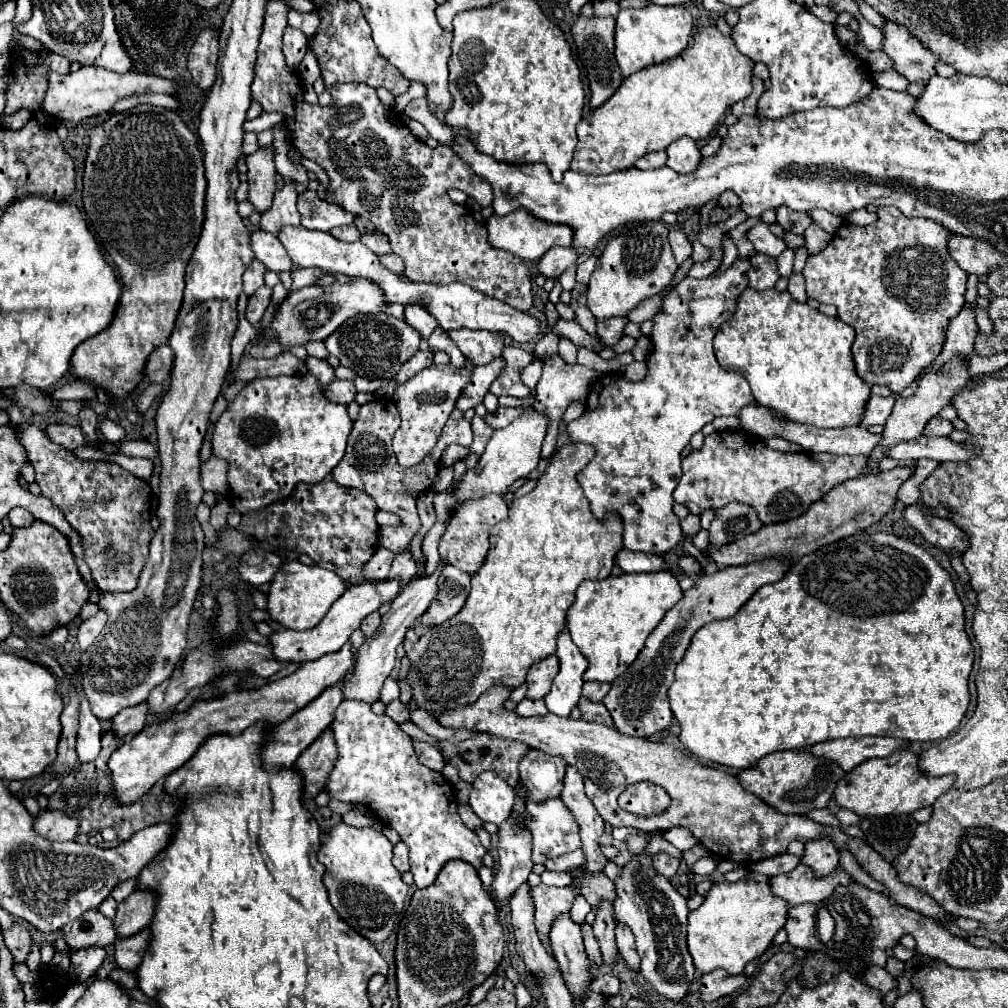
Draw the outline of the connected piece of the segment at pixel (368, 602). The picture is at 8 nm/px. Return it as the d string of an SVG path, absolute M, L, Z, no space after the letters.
M398 579L392 581L376 581L376 583L362 583L362 585L354 585L350 589L344 591L344 595L334 601L334 605L330 607L330 611L326 613L326 617L308 631L290 631L290 629L282 629L276 631L268 637L268 643L272 647L272 655L276 661L282 663L308 663L308 661L316 661L328 653L338 651L352 635L354 629L360 627L362 619L372 613L378 611L382 603L394 599L398 595Z

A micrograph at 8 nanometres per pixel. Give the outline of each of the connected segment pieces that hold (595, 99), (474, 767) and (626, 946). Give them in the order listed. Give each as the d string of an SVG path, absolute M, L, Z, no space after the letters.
M580 15L578 21L572 25L572 37L578 49L578 55L586 67L586 75L588 75L588 83L590 83L590 107L596 109L602 103L606 103L606 99L610 99L616 89L622 83L622 75L620 75L620 67L614 59L614 17L584 17Z
M478 733L472 739L466 739L466 741L458 743L458 745L454 745L450 741L438 741L438 747L440 747L440 753L442 753L444 761L458 769L458 775L460 775L462 781L472 783L480 773L494 771L510 787L518 785L518 763L530 749L528 745L524 745L520 741L508 741L508 739L502 739L502 737L488 735L488 733Z
M620 921L616 923L616 939L618 939L618 949L620 949L622 957L626 959L628 967L636 971L638 965L640 965L640 957L638 957L638 953L636 953L634 935L632 935L632 931L628 931L628 925L624 925L624 923L620 923Z

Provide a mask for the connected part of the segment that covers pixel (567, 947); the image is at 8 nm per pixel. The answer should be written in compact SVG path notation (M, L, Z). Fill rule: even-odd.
M564 913L560 915L560 919L556 919L556 923L552 923L552 931L548 937L554 957L564 975L564 981L568 985L568 991L576 999L578 997L584 999L590 985L590 973L588 955L582 945L580 925L570 919L570 913Z

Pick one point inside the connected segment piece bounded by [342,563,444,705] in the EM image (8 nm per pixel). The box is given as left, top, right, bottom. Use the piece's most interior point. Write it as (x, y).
(376, 656)

